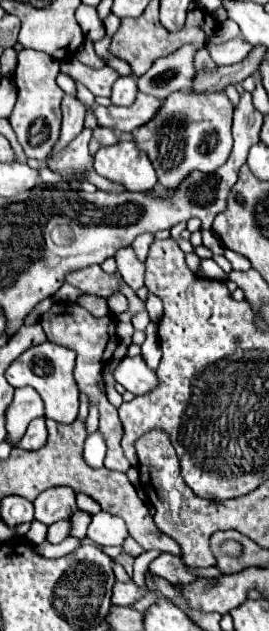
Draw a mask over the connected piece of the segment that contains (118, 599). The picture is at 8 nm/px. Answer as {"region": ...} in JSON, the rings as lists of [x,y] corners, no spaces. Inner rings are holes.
{"region":[[[127,581],[127,583],[115,583],[113,587],[113,597],[111,597],[111,603],[113,605],[133,605],[137,603],[139,599],[145,597],[149,589],[147,587],[139,587],[135,585],[133,581]]]}

